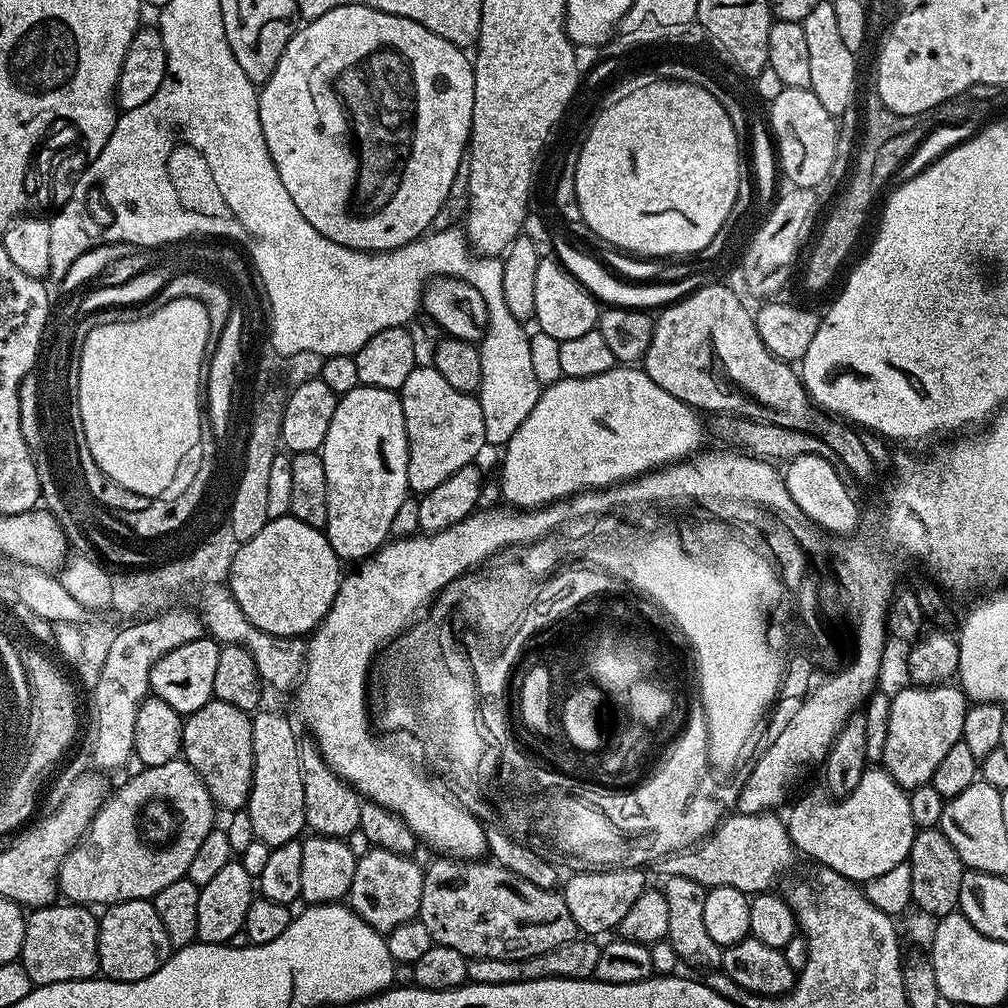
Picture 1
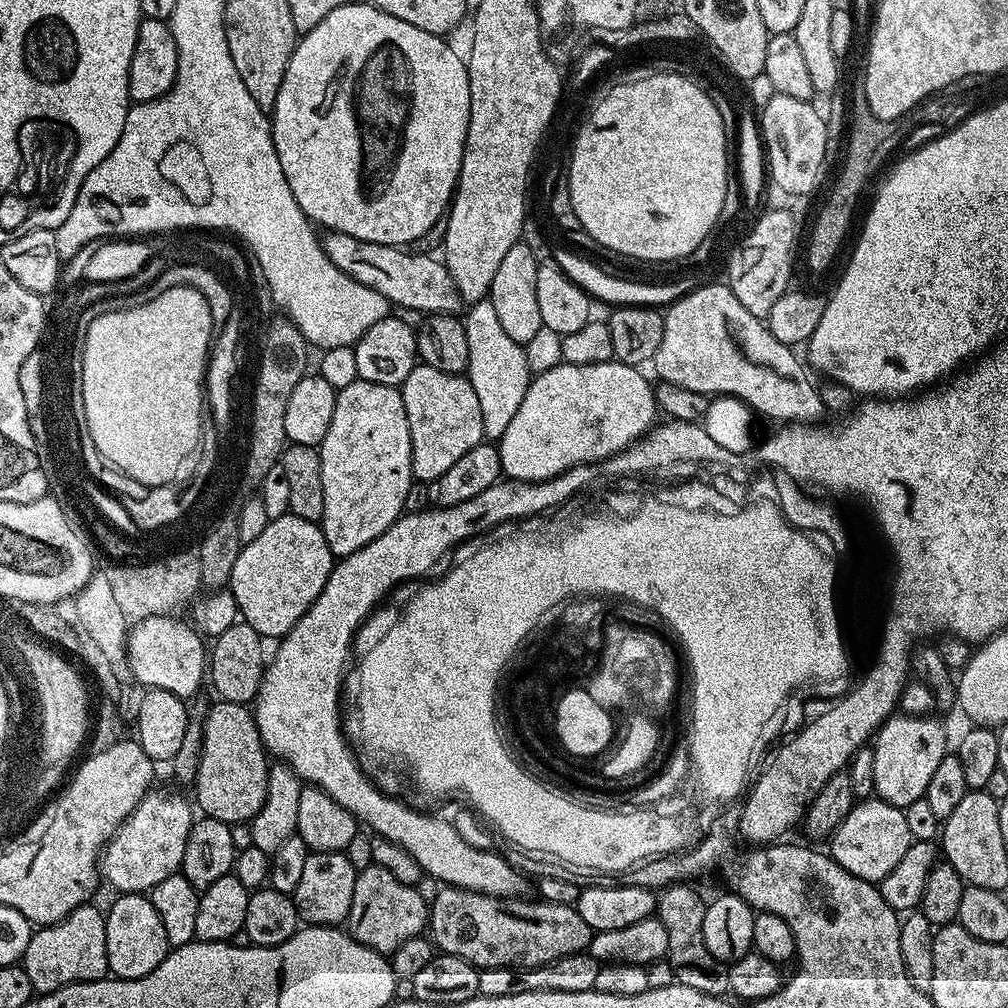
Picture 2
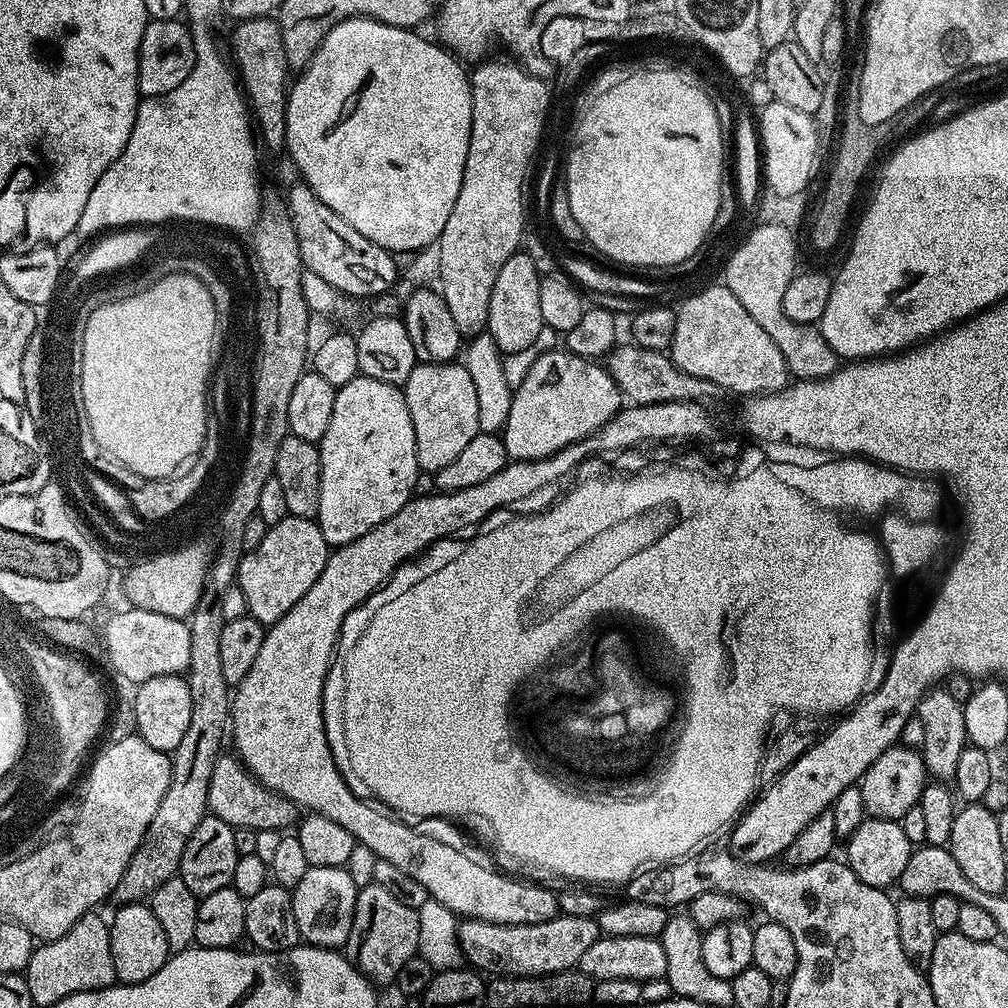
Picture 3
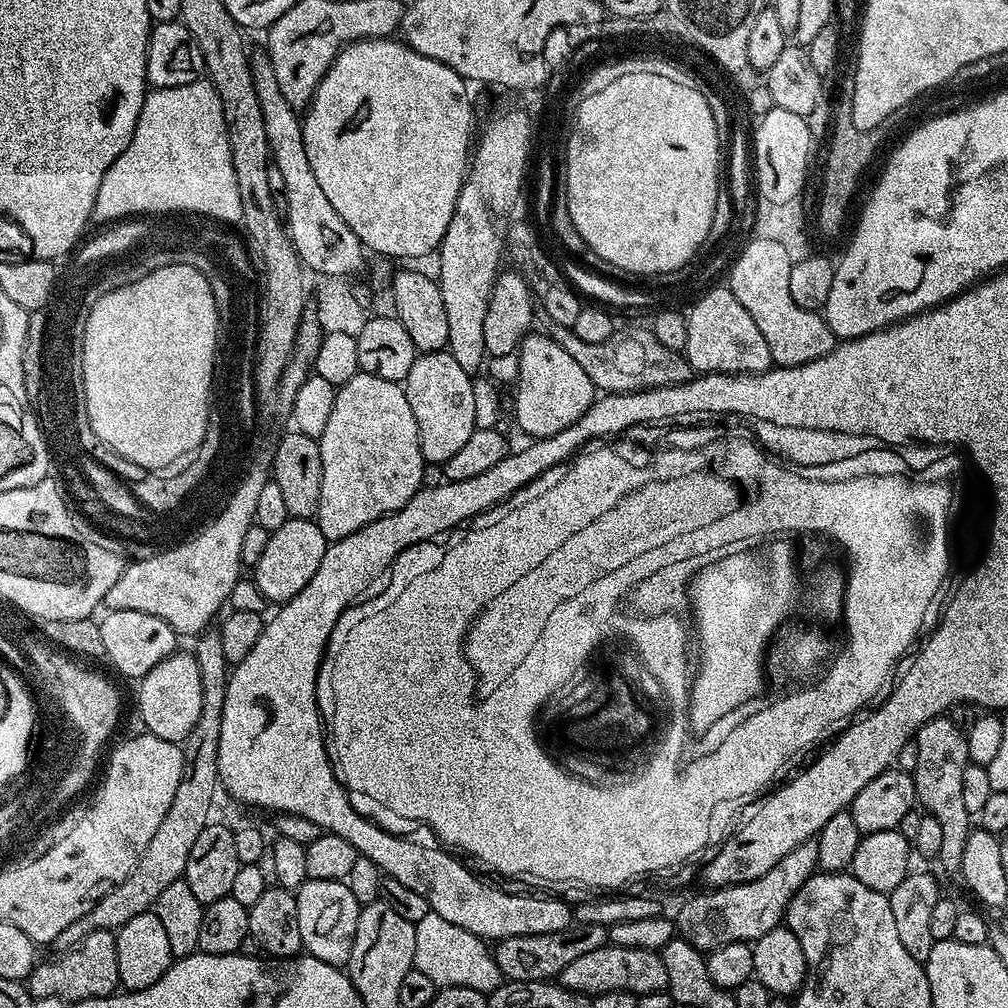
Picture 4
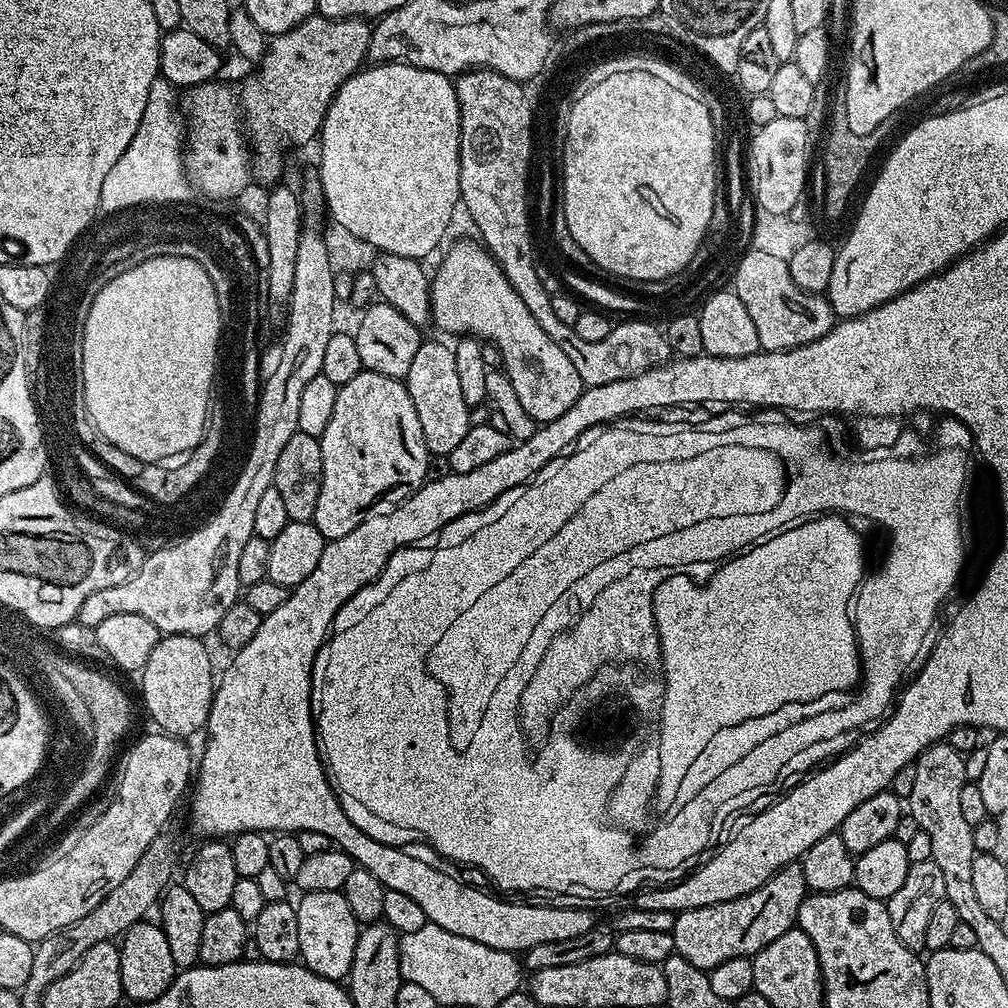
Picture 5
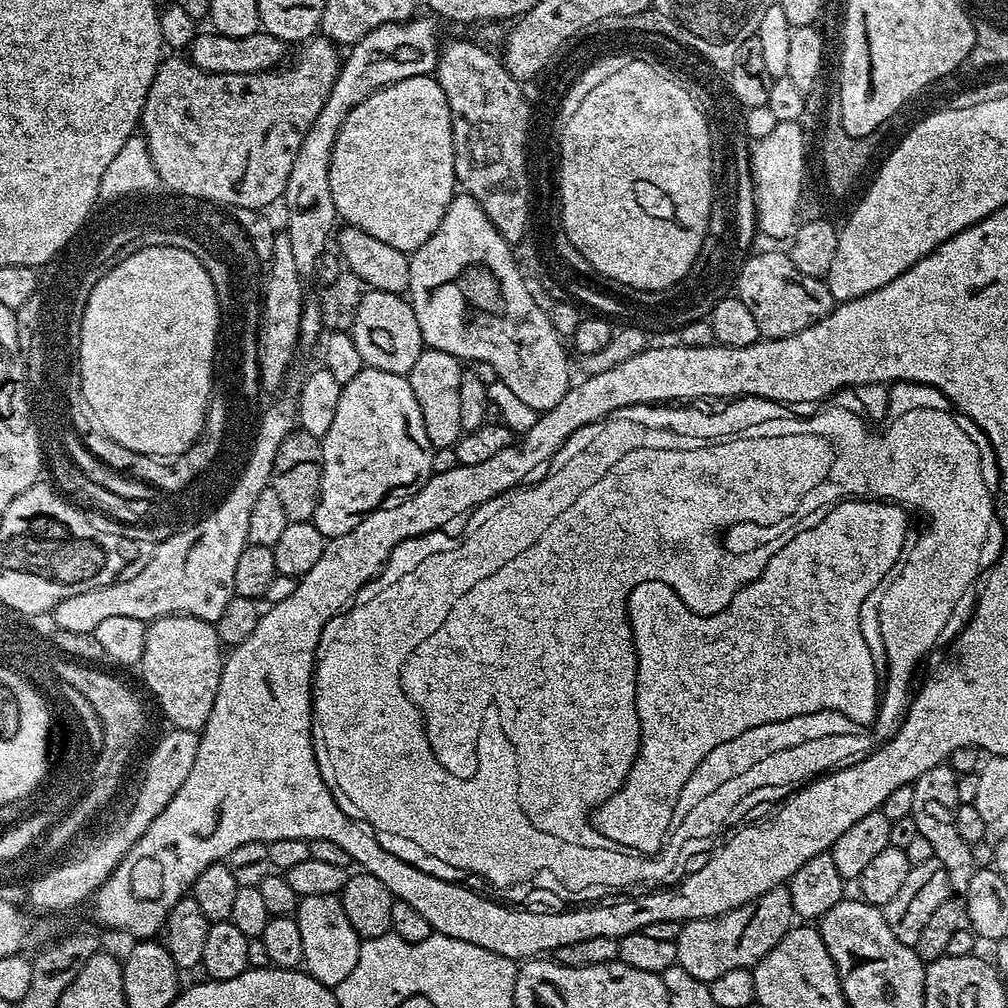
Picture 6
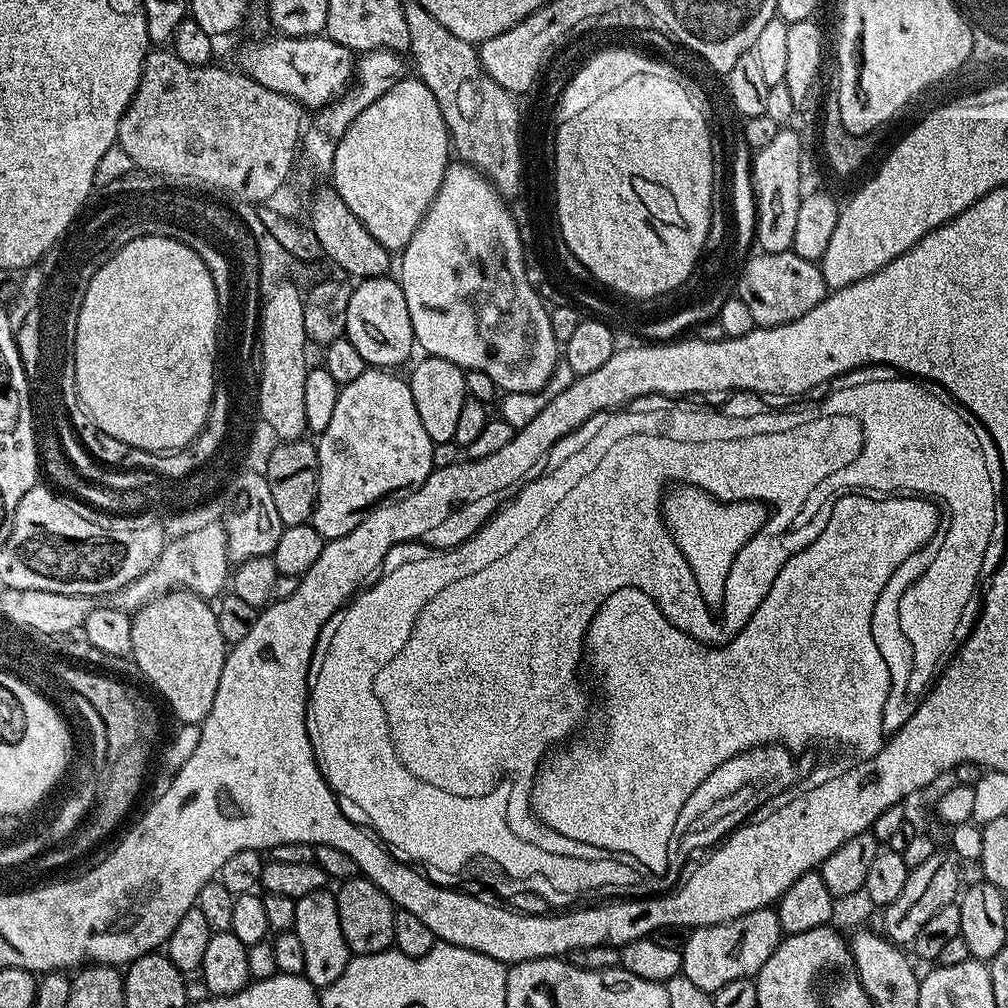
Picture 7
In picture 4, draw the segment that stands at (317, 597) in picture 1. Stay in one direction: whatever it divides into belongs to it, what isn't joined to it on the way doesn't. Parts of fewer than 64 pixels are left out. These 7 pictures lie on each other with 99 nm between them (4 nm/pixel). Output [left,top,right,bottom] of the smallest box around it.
[254,518,329,605]

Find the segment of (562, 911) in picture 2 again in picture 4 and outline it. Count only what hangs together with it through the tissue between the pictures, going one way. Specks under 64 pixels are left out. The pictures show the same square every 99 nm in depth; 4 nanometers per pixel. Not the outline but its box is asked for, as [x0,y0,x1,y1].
[494,924,607,982]

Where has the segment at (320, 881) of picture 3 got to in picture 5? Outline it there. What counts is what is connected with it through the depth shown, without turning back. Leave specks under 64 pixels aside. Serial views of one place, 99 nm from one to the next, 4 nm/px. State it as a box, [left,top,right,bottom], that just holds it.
[296,891,362,981]

